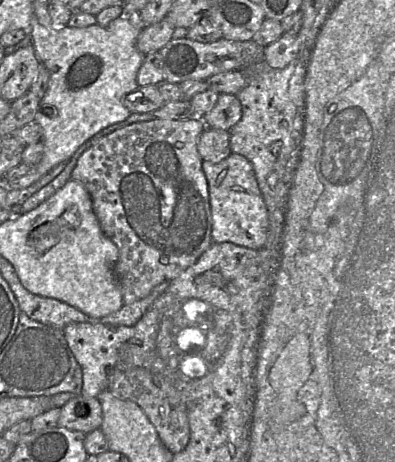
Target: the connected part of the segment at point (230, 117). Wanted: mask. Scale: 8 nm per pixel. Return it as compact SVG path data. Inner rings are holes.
M220 93L218 100L202 120L207 128L230 131L242 116L242 105L237 95Z

